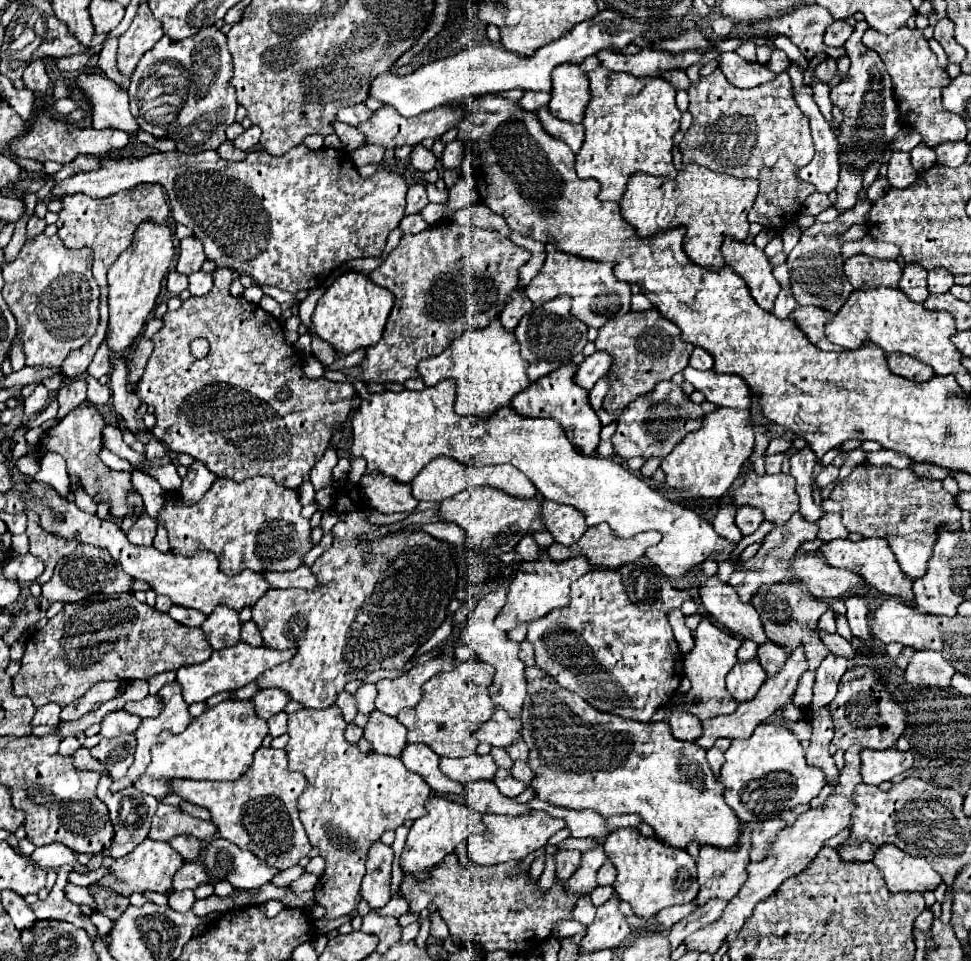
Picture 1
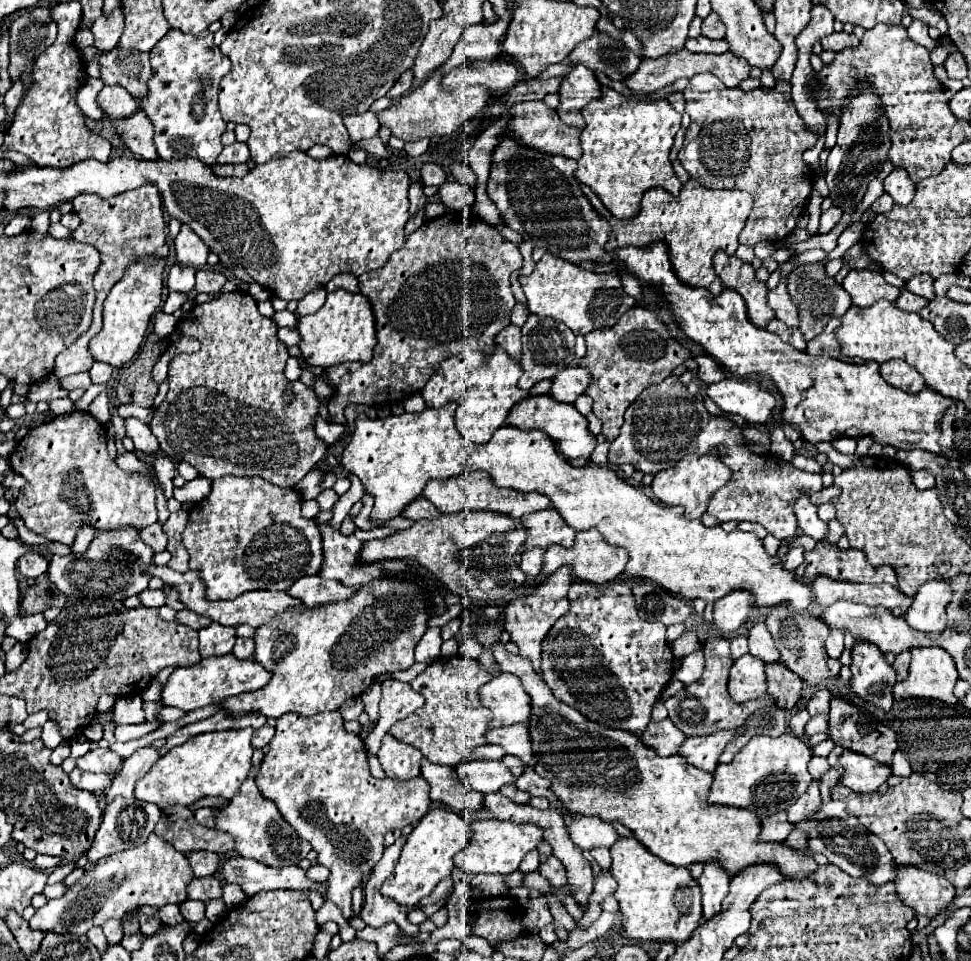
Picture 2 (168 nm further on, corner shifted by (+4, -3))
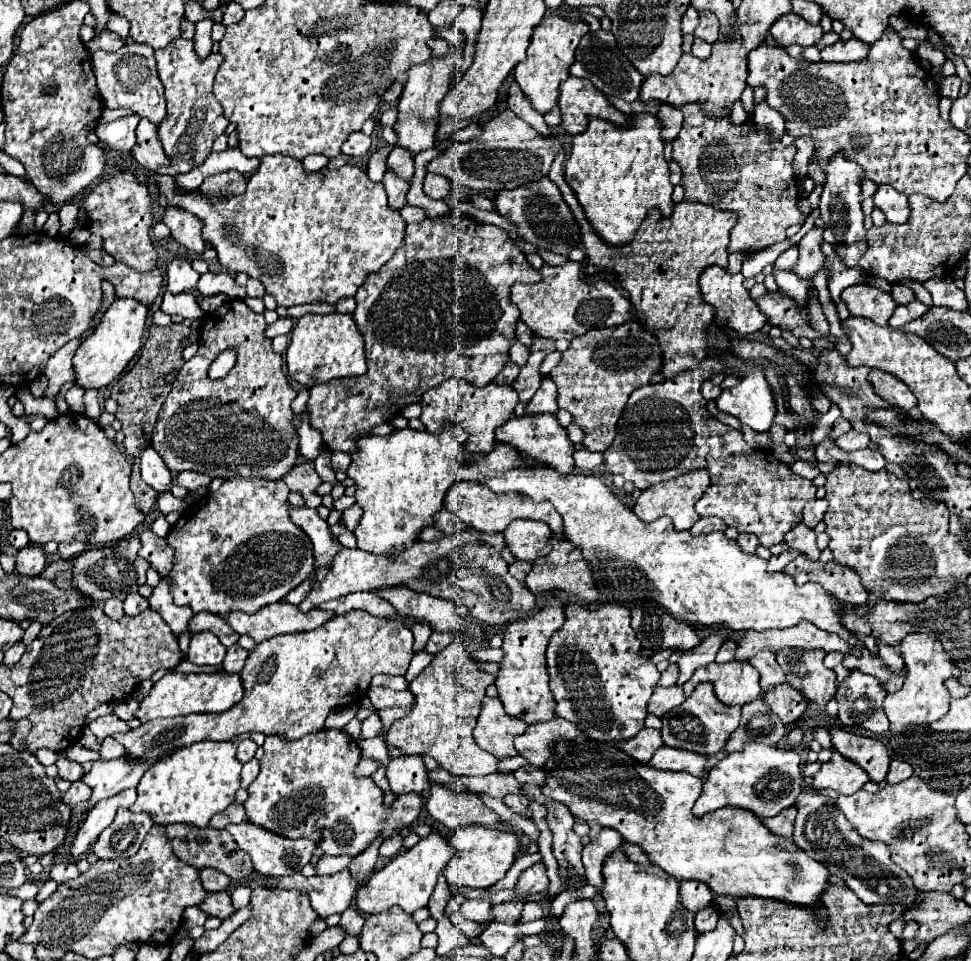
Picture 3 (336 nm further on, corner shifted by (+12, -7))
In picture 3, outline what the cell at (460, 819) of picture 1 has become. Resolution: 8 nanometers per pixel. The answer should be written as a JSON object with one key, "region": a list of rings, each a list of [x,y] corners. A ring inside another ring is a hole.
{"region":[[[432,831],[426,837],[422,837],[412,849],[396,855],[394,859],[390,859],[390,863],[380,869],[378,873],[374,873],[360,889],[356,895],[356,905],[362,913],[370,915],[370,913],[380,913],[390,909],[392,905],[402,907],[406,913],[414,913],[422,907],[428,905],[428,899],[436,887],[436,879],[442,873],[442,869],[446,867],[446,863],[450,861],[452,855],[452,847],[446,835],[442,835],[440,831]]]}

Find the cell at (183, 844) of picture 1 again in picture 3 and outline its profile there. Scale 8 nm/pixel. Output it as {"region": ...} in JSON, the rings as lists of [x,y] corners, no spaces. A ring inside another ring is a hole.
{"region":[[[204,867],[200,869],[200,881],[204,885],[206,891],[222,891],[230,885],[230,879],[228,875],[216,871],[216,869],[210,869],[210,867]]]}

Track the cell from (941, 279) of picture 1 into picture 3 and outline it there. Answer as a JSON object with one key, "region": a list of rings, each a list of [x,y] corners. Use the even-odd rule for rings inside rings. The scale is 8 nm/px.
{"region":[[[898,283],[898,285],[892,285],[892,297],[894,297],[894,301],[898,303],[898,305],[906,305],[906,303],[912,303],[914,299],[916,299],[916,295],[914,295],[914,291],[910,289],[910,287],[906,287],[906,285],[902,285],[902,283]]]}

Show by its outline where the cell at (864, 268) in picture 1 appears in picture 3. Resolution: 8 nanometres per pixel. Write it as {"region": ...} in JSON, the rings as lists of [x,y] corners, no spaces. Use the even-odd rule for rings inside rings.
{"region":[[[852,285],[842,291],[842,301],[846,303],[850,315],[868,317],[878,325],[886,325],[896,303],[890,293],[880,291],[872,285]]]}

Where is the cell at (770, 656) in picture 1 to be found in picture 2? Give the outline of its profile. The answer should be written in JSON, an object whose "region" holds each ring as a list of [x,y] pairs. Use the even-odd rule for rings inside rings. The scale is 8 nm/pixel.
{"region":[[[782,663],[766,665],[766,677],[768,695],[772,697],[774,705],[780,709],[792,709],[802,697],[802,679],[798,679],[798,675],[794,675]]]}

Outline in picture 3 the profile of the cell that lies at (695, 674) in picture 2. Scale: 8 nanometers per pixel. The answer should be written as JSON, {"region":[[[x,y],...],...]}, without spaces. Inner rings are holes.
{"region":[[[730,661],[724,665],[710,663],[708,667],[697,669],[692,679],[682,685],[686,697],[704,681],[714,685],[714,693],[724,705],[746,705],[762,695],[758,671],[748,661]]]}

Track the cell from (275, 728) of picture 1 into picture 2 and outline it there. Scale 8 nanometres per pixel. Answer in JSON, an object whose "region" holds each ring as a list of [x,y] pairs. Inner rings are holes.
{"region":[[[264,725],[264,727],[260,727],[258,731],[254,731],[254,735],[252,735],[252,747],[254,747],[254,749],[262,749],[264,745],[270,743],[272,737],[274,737],[274,727]]]}

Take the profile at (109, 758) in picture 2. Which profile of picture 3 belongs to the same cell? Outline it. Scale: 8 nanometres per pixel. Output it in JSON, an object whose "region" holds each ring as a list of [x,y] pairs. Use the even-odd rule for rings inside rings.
{"region":[[[64,751],[58,753],[58,759],[56,759],[56,767],[58,767],[58,777],[62,779],[68,779],[68,781],[76,781],[76,779],[82,779],[84,775],[84,767],[76,761],[70,761],[66,757]]]}

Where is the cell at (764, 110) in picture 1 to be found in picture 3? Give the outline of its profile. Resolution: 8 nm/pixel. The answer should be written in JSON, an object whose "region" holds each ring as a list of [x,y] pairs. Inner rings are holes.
{"region":[[[684,103],[680,107],[684,113],[684,125],[674,139],[672,159],[682,167],[682,187],[686,191],[686,201],[700,201],[716,205],[720,209],[732,209],[738,213],[738,223],[730,235],[730,253],[754,253],[768,245],[780,243],[786,239],[786,229],[794,223],[804,223],[804,215],[798,209],[798,179],[792,171],[792,161],[796,147],[784,147],[778,139],[772,137],[770,129],[760,129],[752,119],[746,119],[740,125],[732,123],[732,113],[724,117],[714,117],[704,113],[704,103]]]}

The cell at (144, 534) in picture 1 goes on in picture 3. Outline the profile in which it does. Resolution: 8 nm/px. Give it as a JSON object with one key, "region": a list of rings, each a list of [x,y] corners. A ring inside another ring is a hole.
{"region":[[[148,529],[148,531],[142,531],[138,539],[142,541],[140,555],[142,555],[150,565],[154,565],[160,575],[166,573],[166,571],[170,569],[172,557],[174,557],[174,549],[168,545],[168,541],[156,537],[150,529]]]}

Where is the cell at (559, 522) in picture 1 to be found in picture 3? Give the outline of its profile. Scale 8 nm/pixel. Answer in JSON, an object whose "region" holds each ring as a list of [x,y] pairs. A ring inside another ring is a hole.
{"region":[[[514,519],[504,531],[504,539],[512,555],[520,561],[534,561],[552,549],[552,529],[540,521]]]}

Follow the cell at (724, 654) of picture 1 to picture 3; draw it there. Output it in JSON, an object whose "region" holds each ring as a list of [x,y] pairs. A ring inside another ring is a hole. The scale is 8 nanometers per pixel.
{"region":[[[700,683],[680,707],[670,709],[662,717],[662,739],[668,747],[690,749],[694,753],[712,755],[722,751],[726,739],[738,727],[738,719],[740,719],[740,707],[724,705],[722,701],[718,701],[712,683]]]}

